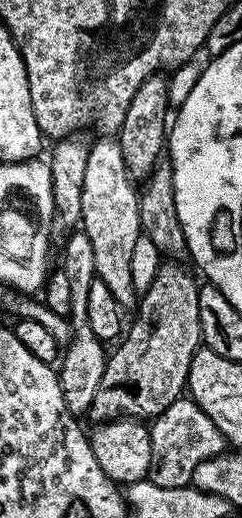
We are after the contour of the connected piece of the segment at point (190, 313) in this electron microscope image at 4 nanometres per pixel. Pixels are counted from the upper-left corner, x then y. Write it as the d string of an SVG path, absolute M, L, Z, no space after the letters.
M180 260L161 261L150 288L139 295L136 319L133 322L131 319L126 337L115 347L117 350L108 354L102 384L98 384L98 392L94 392L94 404L87 412L87 417L93 418L93 423L113 422L115 418L151 420L166 412L166 408L170 408L170 404L177 402L185 393L190 364L202 346L202 324L198 320L200 286L196 282L197 275L191 269L188 271L184 264Z

